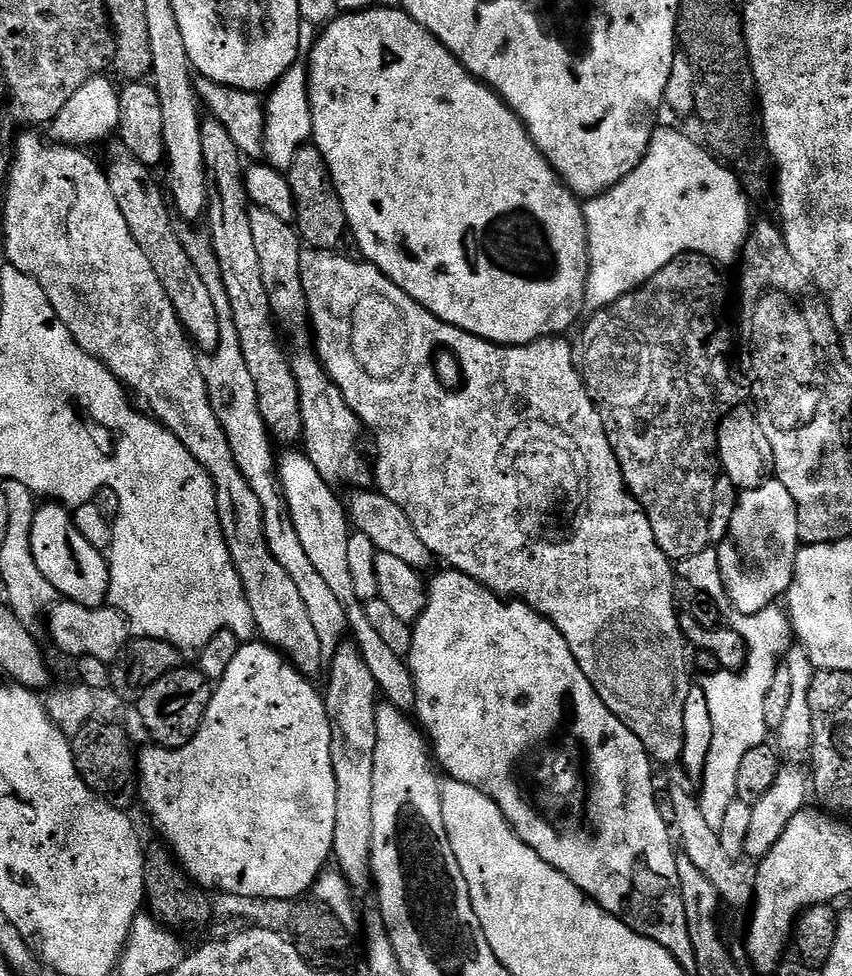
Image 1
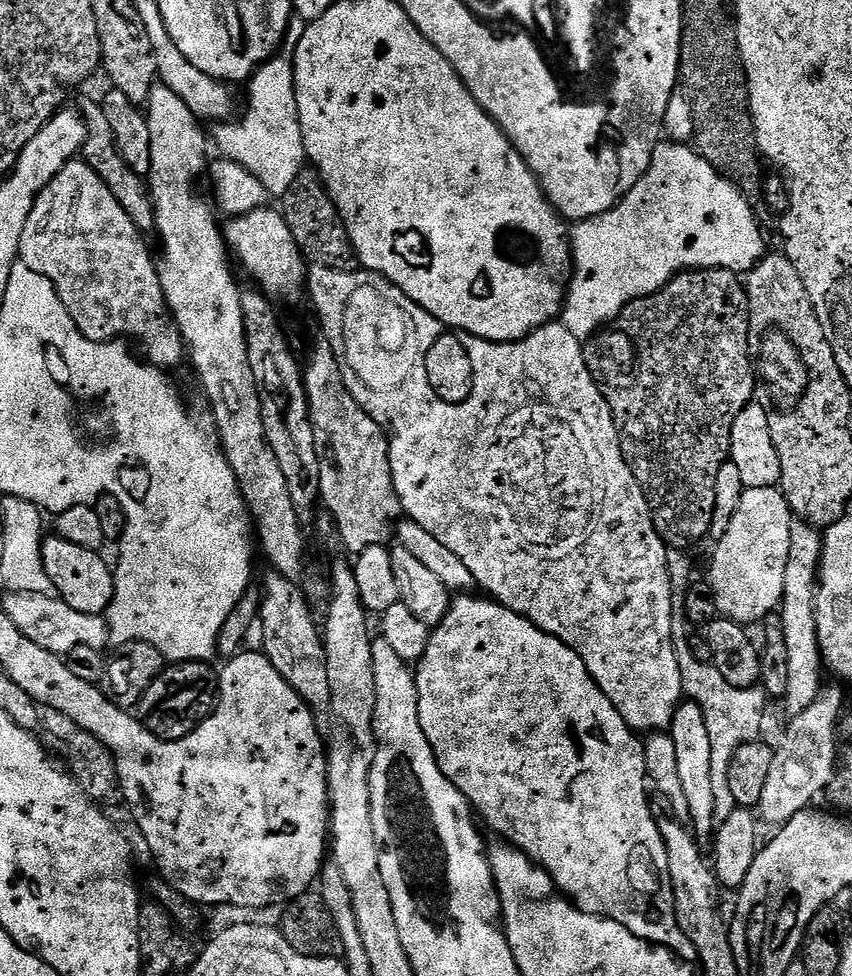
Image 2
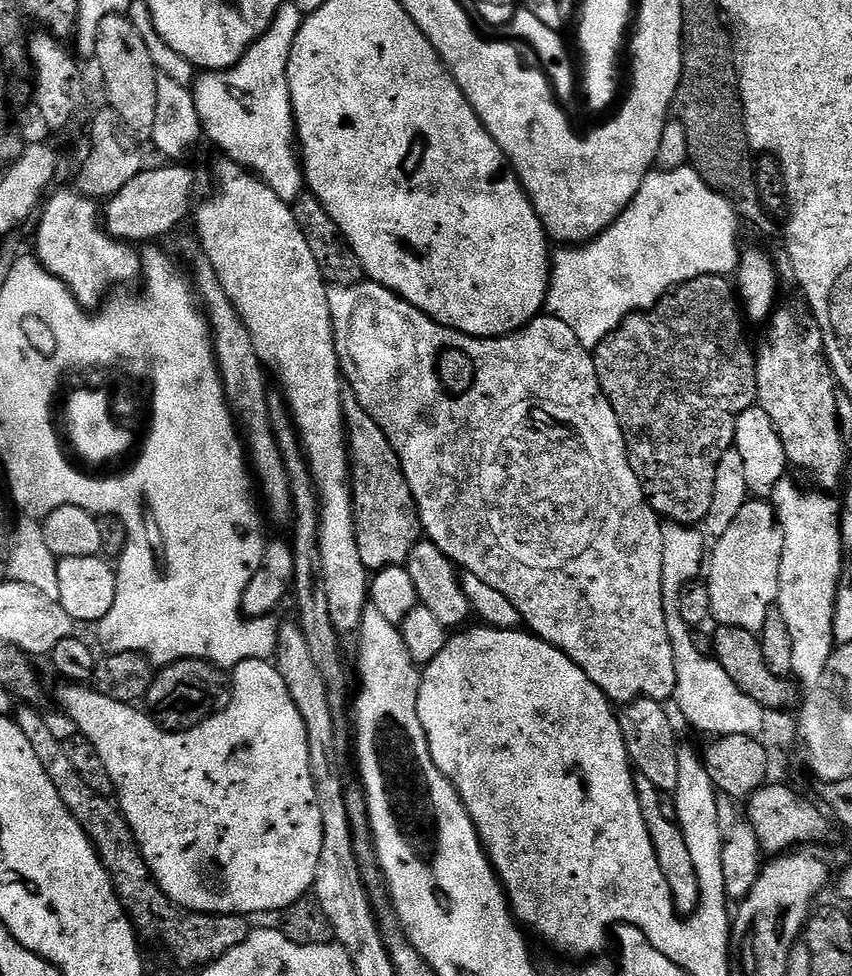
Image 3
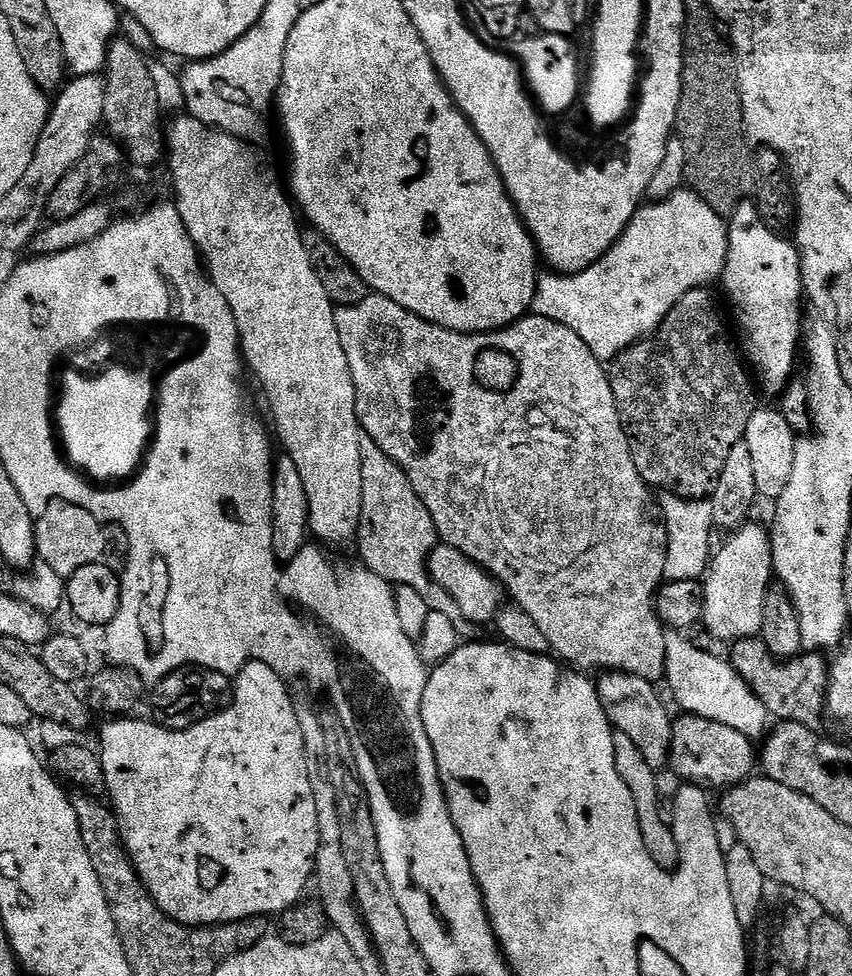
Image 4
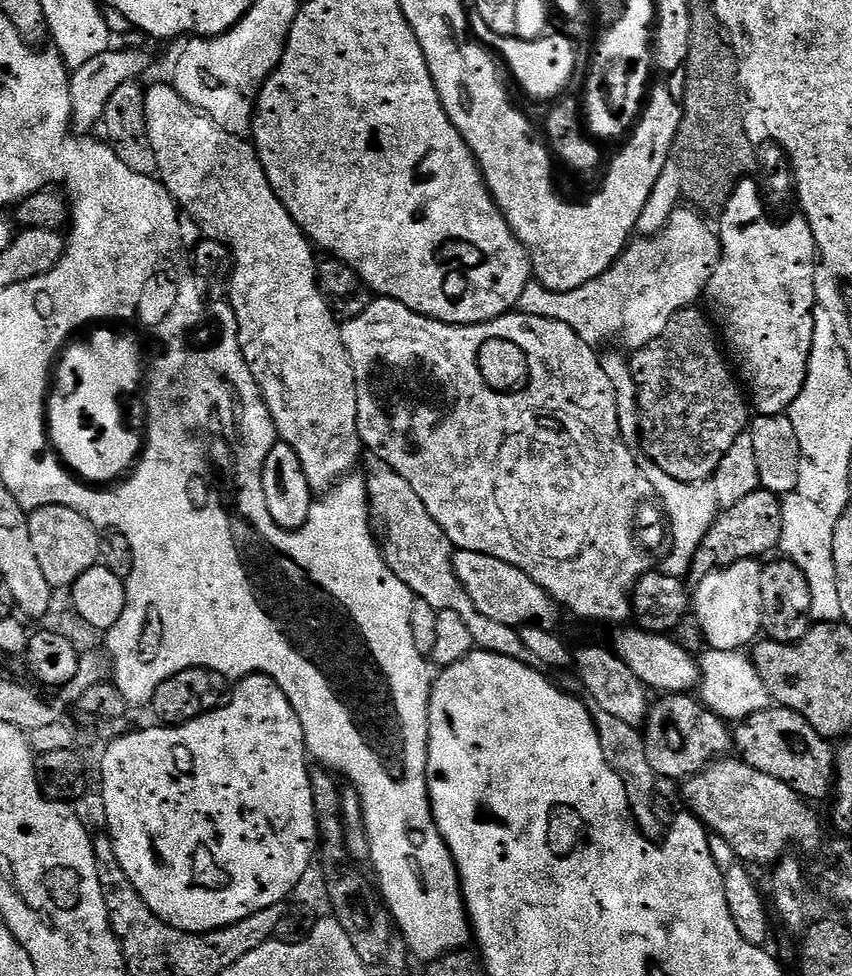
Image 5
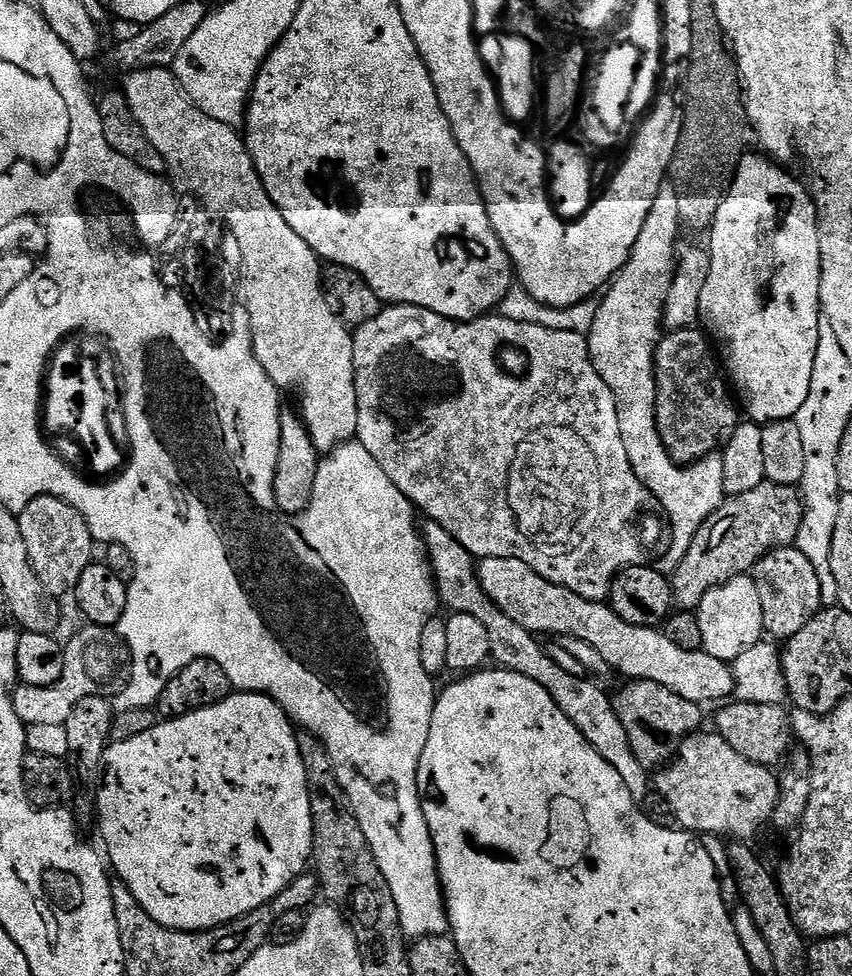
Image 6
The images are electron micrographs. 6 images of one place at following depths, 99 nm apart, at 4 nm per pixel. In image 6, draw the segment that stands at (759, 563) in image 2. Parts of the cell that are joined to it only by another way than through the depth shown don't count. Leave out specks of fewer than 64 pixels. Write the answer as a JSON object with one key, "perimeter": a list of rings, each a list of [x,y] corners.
{"perimeter":[[[748,574],[736,576],[709,590],[695,608],[694,615],[698,630],[701,631],[701,649],[725,662],[734,662],[739,656],[746,654],[746,650],[761,643],[765,635],[758,586]]]}

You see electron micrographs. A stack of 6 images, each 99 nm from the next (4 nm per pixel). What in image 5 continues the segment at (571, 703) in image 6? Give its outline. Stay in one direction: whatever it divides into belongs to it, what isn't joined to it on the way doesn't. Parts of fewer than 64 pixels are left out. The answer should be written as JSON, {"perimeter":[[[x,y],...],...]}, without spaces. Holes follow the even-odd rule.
{"perimeter":[[[372,454],[367,458],[370,516],[382,541],[384,561],[394,570],[394,574],[398,574],[398,578],[402,578],[402,582],[410,586],[412,595],[419,603],[430,605],[435,612],[450,610],[453,614],[460,615],[462,622],[466,622],[470,629],[473,645],[479,651],[502,654],[502,658],[514,658],[532,668],[540,668],[537,655],[530,654],[517,629],[502,622],[494,622],[494,618],[486,618],[486,614],[478,612],[474,602],[470,600],[470,594],[466,594],[462,582],[458,582],[458,574],[452,561],[454,549],[450,538],[446,538],[442,526],[438,526],[438,522],[430,518],[430,510],[422,506],[422,498],[414,494],[410,482],[406,482],[406,478],[402,478],[376,455]],[[596,708],[594,712],[596,729],[602,742],[602,754],[606,754],[606,762],[622,778],[622,786],[626,786],[626,798],[640,828],[641,834],[653,842],[663,841],[666,835],[666,824],[660,821],[656,813],[656,771],[650,766],[650,758],[646,754],[646,742],[643,731],[630,722],[622,722],[622,718],[614,718],[614,714],[606,714],[606,710]]]}

